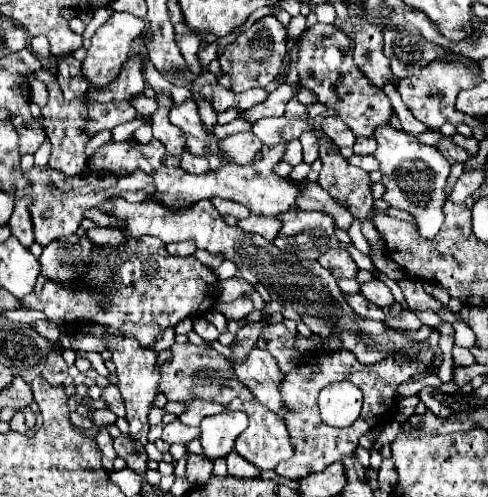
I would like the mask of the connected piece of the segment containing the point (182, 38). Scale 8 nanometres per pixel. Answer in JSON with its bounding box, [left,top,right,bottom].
[176,33,202,75]

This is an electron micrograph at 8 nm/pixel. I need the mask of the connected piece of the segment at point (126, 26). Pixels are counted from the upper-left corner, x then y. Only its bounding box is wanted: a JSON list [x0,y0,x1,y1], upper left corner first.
[82,13,146,87]

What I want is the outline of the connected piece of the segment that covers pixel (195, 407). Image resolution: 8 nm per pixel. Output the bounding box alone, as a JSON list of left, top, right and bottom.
[178,401,222,425]

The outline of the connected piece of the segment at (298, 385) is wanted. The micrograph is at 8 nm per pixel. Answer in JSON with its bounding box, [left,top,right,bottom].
[274,351,428,479]

